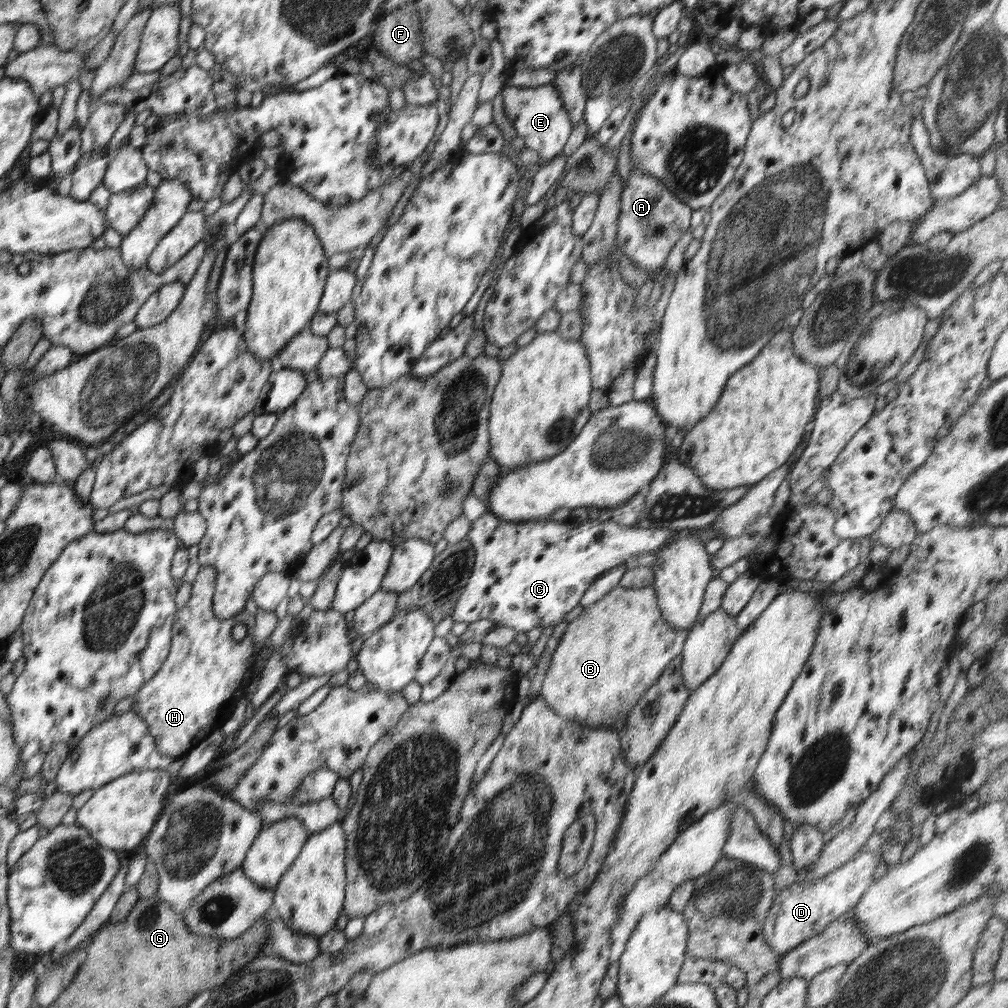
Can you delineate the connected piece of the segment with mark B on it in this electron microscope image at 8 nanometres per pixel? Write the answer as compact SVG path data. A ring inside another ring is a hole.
M651 585L646 586L646 588L636 588L636 590L624 590L624 588L620 587L614 588L602 600L592 606L588 605L584 607L582 614L576 620L570 622L570 626L566 628L562 635L560 644L558 644L556 651L552 654L552 660L545 674L539 696L546 701L549 708L555 711L556 714L568 720L578 721L583 727L596 729L604 726L612 726L612 722L618 718L619 714L630 712L631 708L638 702L638 699L660 678L660 675L664 672L668 664L670 664L670 661L681 655L688 633L688 628L674 629L664 622L657 604L655 591Z

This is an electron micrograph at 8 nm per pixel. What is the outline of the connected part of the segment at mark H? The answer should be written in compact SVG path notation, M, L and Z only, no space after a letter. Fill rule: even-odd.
M202 566L198 571L196 580L192 583L192 594L184 608L176 610L171 631L171 650L168 658L158 672L142 685L141 690L132 698L132 712L136 712L149 726L149 733L154 737L158 752L165 757L180 757L186 755L194 746L198 745L212 732L220 729L229 714L231 708L247 694L247 688L254 677L255 660L258 647L252 639L252 633L256 627L255 616L246 610L237 613L226 620L218 619L213 612L213 596L216 586L217 572L215 566ZM244 623L247 634L243 640L232 639L234 625Z

